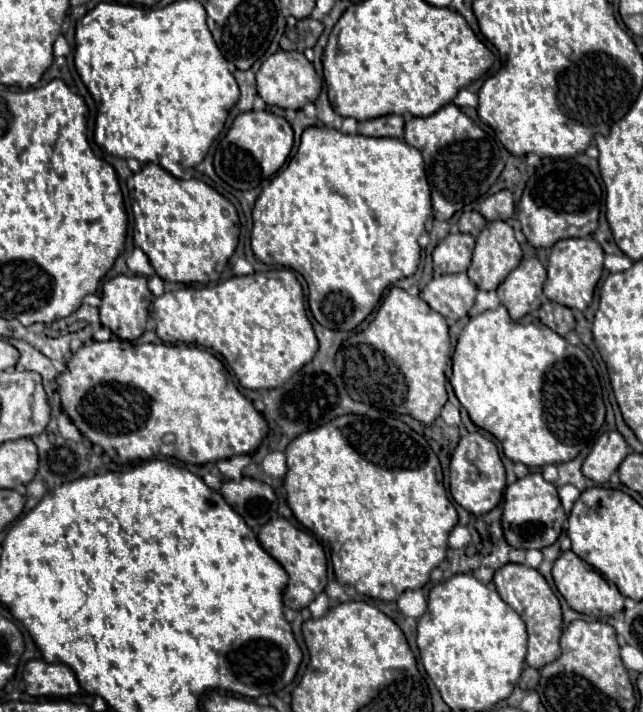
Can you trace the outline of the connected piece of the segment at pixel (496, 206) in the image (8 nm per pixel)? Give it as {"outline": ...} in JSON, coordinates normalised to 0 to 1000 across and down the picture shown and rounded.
{"outline":[[[778,267],[765,272],[747,287],[747,301],[762,312],[790,309],[793,303],[799,303],[799,272],[793,267]]]}

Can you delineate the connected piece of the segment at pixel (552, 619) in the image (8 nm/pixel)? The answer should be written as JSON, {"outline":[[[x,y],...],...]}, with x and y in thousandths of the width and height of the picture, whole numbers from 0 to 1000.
{"outline":[[[784,792],[784,798],[774,798],[768,806],[768,820],[774,834],[787,848],[793,848],[809,868],[821,879],[821,919],[818,930],[827,938],[846,938],[858,927],[871,921],[871,890],[874,890],[874,857],[871,846],[862,834],[862,829],[852,823],[849,812],[815,792]]]}

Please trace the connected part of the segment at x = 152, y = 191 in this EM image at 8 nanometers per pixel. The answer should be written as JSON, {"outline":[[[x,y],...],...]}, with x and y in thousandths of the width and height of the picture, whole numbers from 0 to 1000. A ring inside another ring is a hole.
{"outline":[[[227,230],[215,244],[199,250],[199,267],[208,295],[208,343],[227,354],[243,385],[261,396],[330,399],[342,390],[355,362],[364,357],[373,329],[370,298],[358,281],[339,272],[314,253],[280,253],[246,230]]]}

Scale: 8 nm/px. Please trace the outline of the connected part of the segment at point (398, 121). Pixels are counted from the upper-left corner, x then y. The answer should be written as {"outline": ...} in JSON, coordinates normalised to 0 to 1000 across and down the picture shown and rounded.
{"outline":[[[603,160],[603,163],[582,166],[582,169],[557,171],[557,185],[566,191],[625,194],[628,191],[628,166],[619,160]]]}

